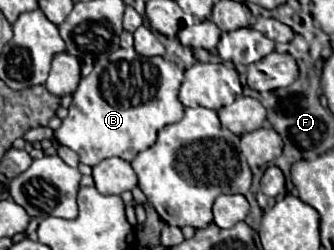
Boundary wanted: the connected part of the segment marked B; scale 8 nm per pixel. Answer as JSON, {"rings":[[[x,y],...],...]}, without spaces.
{"rings":[[[118,48],[116,52],[108,54],[104,62],[96,62],[94,70],[80,80],[76,92],[72,94],[68,116],[62,120],[62,126],[54,130],[54,138],[60,146],[68,146],[70,150],[74,150],[80,162],[88,166],[96,166],[98,162],[110,156],[118,156],[126,162],[132,162],[138,152],[150,148],[156,142],[160,128],[174,124],[182,118],[184,106],[178,100],[178,88],[182,80],[184,72],[174,62],[168,62],[160,56],[146,58],[140,56],[136,50]]]}

